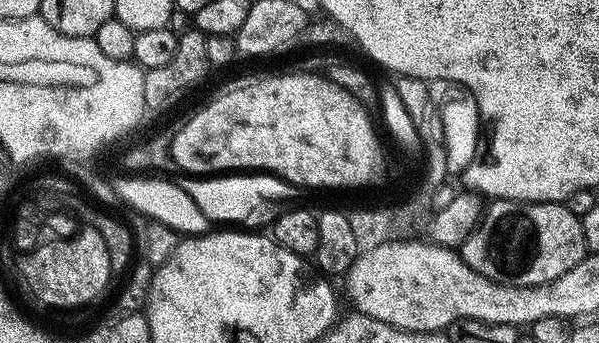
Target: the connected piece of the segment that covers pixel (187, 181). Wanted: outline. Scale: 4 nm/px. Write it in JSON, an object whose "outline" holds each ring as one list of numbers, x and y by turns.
{"outline":[[233,172,214,176,183,176,178,179,177,183,211,222,217,220,221,222,219,224,234,224,245,228,261,228,263,224,272,223,276,217,277,207,275,208,274,202,267,194,287,194,293,190,290,183,267,172]]}

